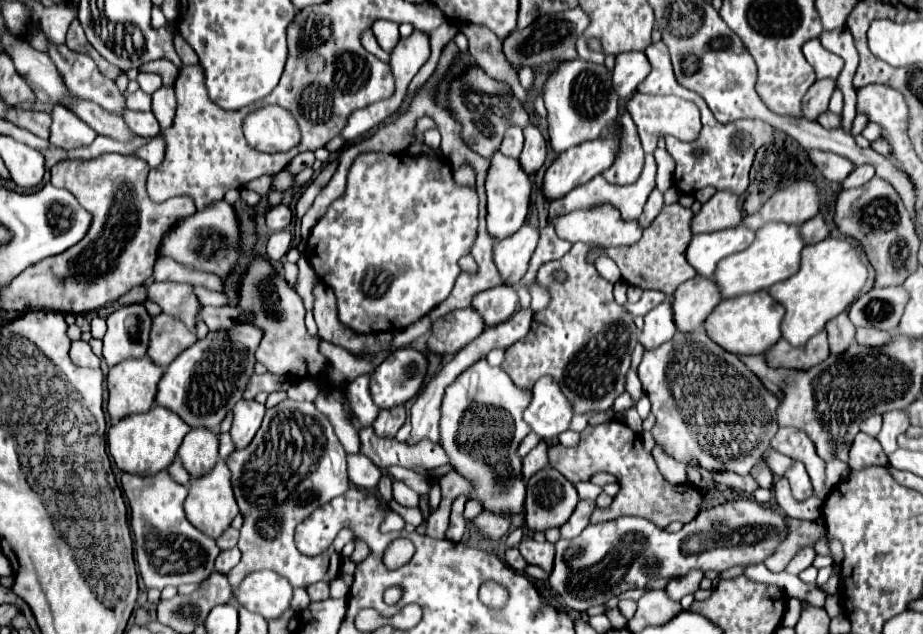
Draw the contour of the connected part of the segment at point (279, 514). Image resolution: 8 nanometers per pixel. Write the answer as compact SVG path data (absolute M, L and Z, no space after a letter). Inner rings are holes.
M285 400L279 406L267 410L265 420L257 430L253 442L247 448L235 450L227 458L227 466L233 474L231 482L239 510L245 518L237 544L243 556L241 562L227 574L233 590L237 590L243 578L255 570L279 572L291 582L293 588L309 588L319 580L335 580L341 572L341 548L353 540L353 532L349 528L343 528L333 546L319 556L301 554L293 542L293 530L307 512L313 512L321 504L327 504L335 496L341 496L349 490L347 454L339 438L335 436L329 418L321 414L313 402ZM297 426L303 426L303 430L311 430L303 432L303 444L295 442ZM295 446L299 446L301 452L297 452ZM281 470L285 476L279 476Z

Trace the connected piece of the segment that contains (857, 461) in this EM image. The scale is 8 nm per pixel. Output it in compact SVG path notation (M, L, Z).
M859 432L849 450L851 470L859 470L863 466L885 466L885 464L887 464L887 456L881 444L877 442L877 438L871 438L865 432Z

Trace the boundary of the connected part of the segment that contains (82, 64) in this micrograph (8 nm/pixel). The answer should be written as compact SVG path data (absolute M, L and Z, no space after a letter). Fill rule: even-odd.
M49 44L49 56L53 58L57 70L65 78L69 90L83 100L91 100L105 108L111 114L123 116L125 112L125 94L119 92L117 84L105 78L95 62L87 54L79 54L69 50L67 46Z

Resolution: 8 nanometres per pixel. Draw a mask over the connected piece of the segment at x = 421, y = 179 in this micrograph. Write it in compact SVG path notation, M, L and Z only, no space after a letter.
M365 152L355 158L355 162L349 168L347 174L347 188L345 192L333 200L327 208L327 212L321 216L321 220L311 228L309 240L307 240L307 260L313 266L315 274L319 276L321 282L325 282L337 296L337 316L339 322L349 328L355 334L373 334L373 332L399 332L413 322L421 320L427 316L435 306L439 306L449 292L455 286L457 276L461 274L459 268L459 258L469 254L473 248L473 242L477 238L477 192L473 188L461 188L453 180L453 172L447 160L429 160L429 158L413 158L407 154L407 160L403 156L393 156L393 154L383 154L383 152Z

